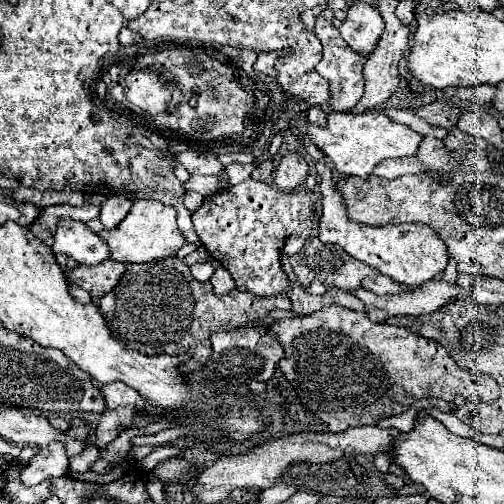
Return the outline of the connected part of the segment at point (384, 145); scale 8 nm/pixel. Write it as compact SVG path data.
M376 109L364 113L328 113L328 123L324 127L310 123L306 129L306 137L332 161L334 171L340 171L344 175L356 175L362 179L370 177L372 169L384 159L414 155L422 141L422 135L418 135L406 125L392 121L384 111Z

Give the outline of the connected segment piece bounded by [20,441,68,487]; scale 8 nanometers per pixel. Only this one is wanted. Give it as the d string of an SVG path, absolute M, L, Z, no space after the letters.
M56 441L30 459L30 463L20 473L20 479L24 485L30 487L50 477L62 477L66 473L68 473L68 457L64 453L64 447L58 445Z

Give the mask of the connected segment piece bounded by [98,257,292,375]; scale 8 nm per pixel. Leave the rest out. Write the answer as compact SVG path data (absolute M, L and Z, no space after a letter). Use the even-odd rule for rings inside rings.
M168 257L154 263L128 265L116 289L104 295L98 305L112 329L112 335L124 345L144 355L180 355L180 351L190 353L192 359L188 363L188 369L182 369L182 373L186 375L200 371L210 359L212 333L232 331L248 323L258 323L272 309L292 309L288 297L284 295L260 297L248 291L232 289L230 293L218 297L212 289L212 283L196 281L190 273L190 267L178 257Z

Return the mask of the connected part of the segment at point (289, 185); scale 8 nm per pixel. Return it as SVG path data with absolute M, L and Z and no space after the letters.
M288 153L278 161L274 169L274 187L280 191L294 191L304 183L308 175L308 165L298 153Z

